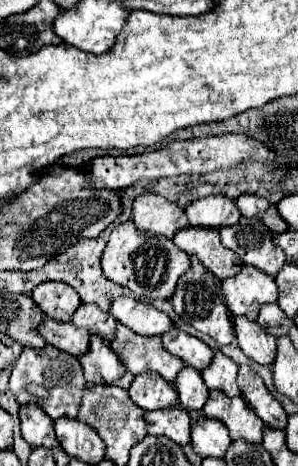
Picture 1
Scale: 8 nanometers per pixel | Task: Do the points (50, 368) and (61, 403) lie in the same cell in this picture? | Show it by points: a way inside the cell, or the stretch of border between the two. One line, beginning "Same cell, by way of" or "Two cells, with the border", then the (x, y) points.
Same cell, by way of (64, 401)

